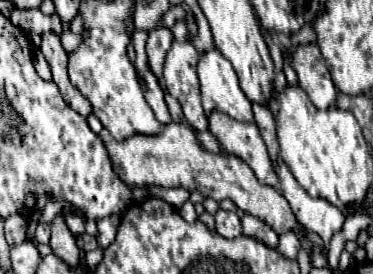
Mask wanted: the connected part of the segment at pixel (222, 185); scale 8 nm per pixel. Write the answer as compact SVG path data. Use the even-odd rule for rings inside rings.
M171 122L165 126L161 136L131 136L123 142L115 142L109 130L101 130L99 138L103 140L113 172L125 182L127 186L163 186L163 188L187 188L189 192L195 188L205 198L213 198L217 202L231 198L243 212L251 212L253 216L267 222L277 234L295 232L305 234L305 228L297 222L289 202L281 192L273 186L261 184L255 172L237 156L231 154L211 154L201 150L193 128L183 122Z

